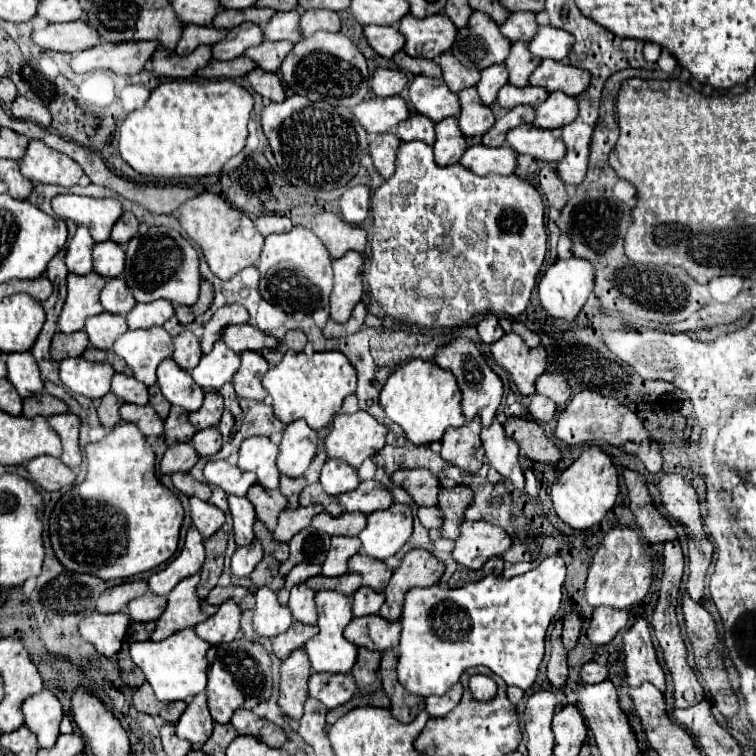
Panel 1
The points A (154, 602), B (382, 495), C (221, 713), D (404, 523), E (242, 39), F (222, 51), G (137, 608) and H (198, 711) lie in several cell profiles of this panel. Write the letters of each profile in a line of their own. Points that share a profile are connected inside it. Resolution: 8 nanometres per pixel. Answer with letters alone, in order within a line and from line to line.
A G
B
C
D
E F
H

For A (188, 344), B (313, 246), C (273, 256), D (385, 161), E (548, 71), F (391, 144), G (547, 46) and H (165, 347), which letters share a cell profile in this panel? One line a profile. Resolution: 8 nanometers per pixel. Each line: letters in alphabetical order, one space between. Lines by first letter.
A
B C
D F
E
G
H

